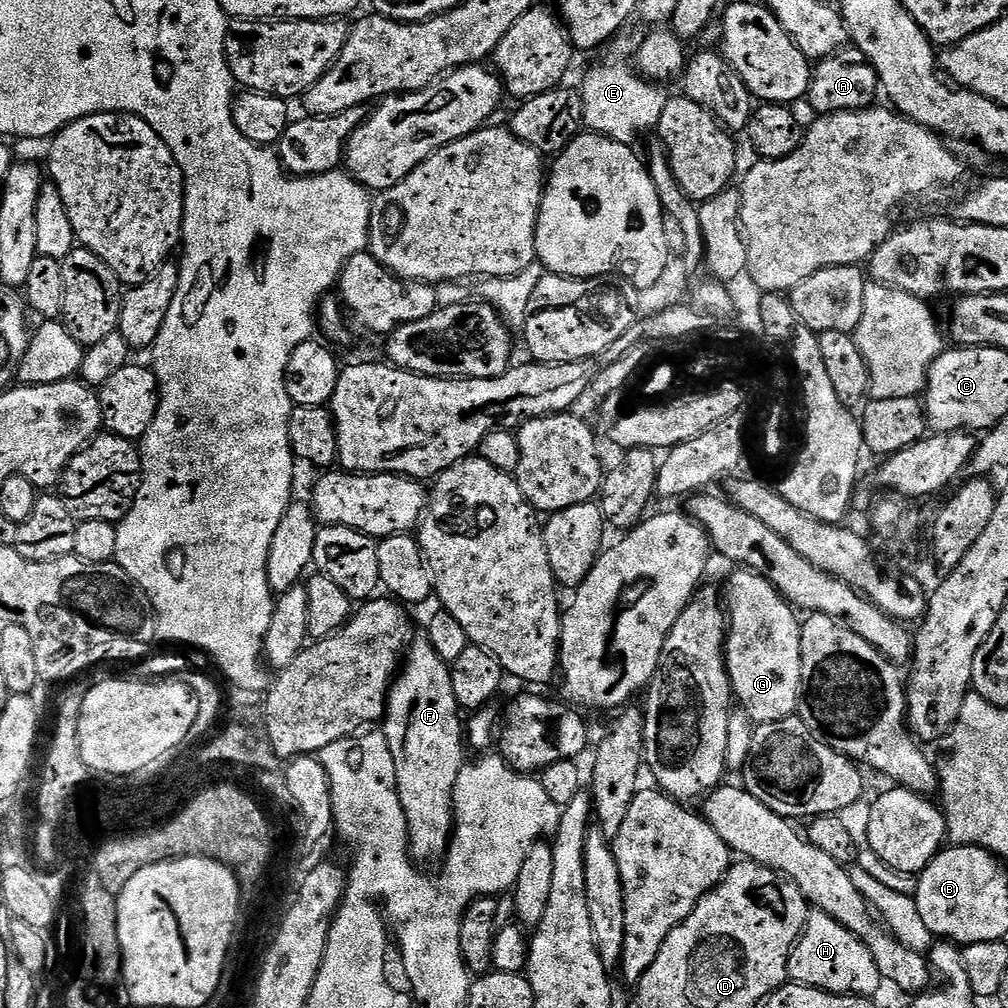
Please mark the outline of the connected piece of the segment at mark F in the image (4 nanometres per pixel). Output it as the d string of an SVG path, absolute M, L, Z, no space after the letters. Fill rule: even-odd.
M426 638L415 640L407 645L402 667L388 690L382 731L394 758L396 789L408 823L408 851L412 853L412 859L416 862L436 859L439 861L447 853L454 831L452 791L454 782L458 782L458 774L466 763L466 728L462 723L462 716L460 720L460 703L454 698L454 682L449 661L443 660Z

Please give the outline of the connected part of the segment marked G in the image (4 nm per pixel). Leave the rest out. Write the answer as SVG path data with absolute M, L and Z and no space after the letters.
M736 570L728 580L726 608L730 613L730 623L726 628L726 663L728 677L732 680L732 690L739 707L744 708L746 714L750 714L750 718L756 724L774 722L793 715L800 702L802 650L800 649L801 621L796 620L797 613L792 605L766 577L760 576L757 572Z

